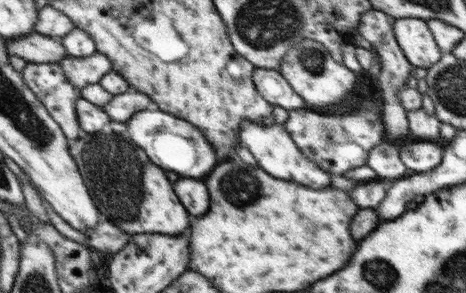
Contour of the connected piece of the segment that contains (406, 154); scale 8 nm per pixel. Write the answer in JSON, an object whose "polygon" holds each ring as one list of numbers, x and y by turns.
{"polygon":[[423,140,399,146,400,159,411,173,427,173,441,164,444,149,432,141]]}

